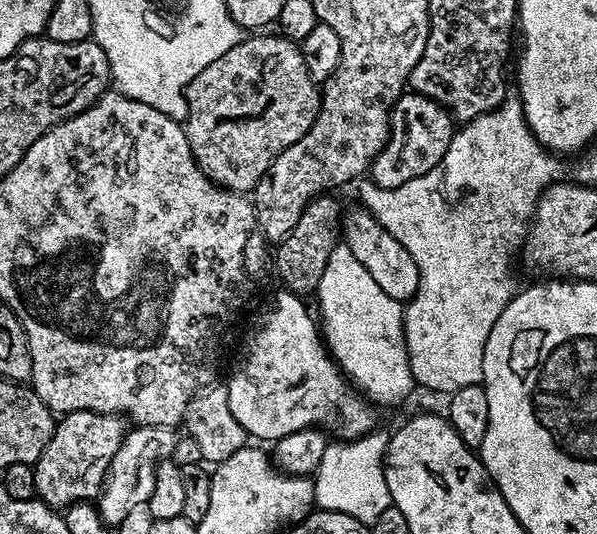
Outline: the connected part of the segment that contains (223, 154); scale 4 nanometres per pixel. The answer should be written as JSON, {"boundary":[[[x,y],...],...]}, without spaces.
{"boundary":[[[266,35],[247,36],[240,43],[236,43],[236,47],[232,47],[232,51],[224,51],[224,55],[220,55],[220,59],[216,59],[216,63],[208,63],[208,67],[204,67],[204,71],[200,71],[200,75],[196,75],[196,79],[192,79],[192,83],[186,86],[185,92],[188,115],[184,122],[184,128],[188,143],[192,147],[194,161],[211,181],[215,181],[224,189],[231,189],[233,193],[243,195],[253,191],[260,183],[260,179],[269,173],[270,165],[280,155],[280,151],[292,147],[292,143],[296,143],[312,127],[312,123],[316,123],[318,112],[322,106],[319,86],[312,79],[312,75],[308,75],[308,67],[304,63],[301,48],[295,42],[281,35],[275,35],[275,37],[262,36]]]}

